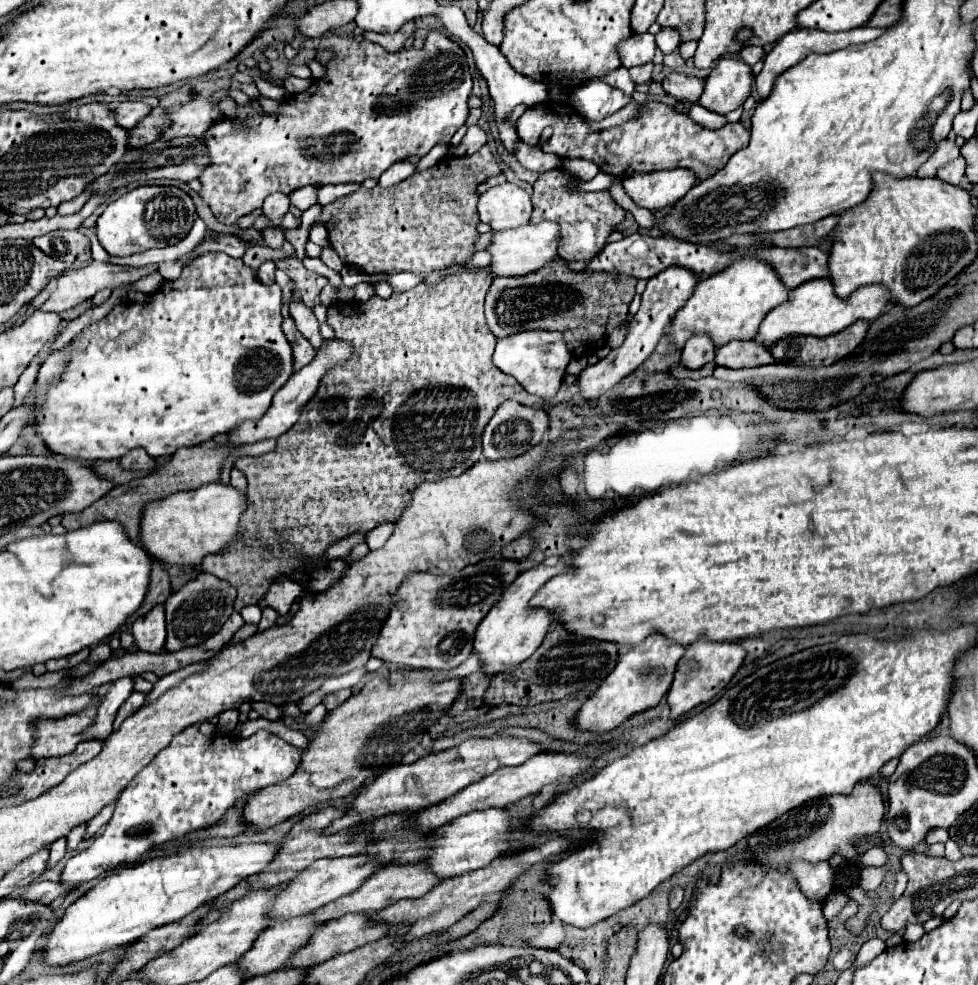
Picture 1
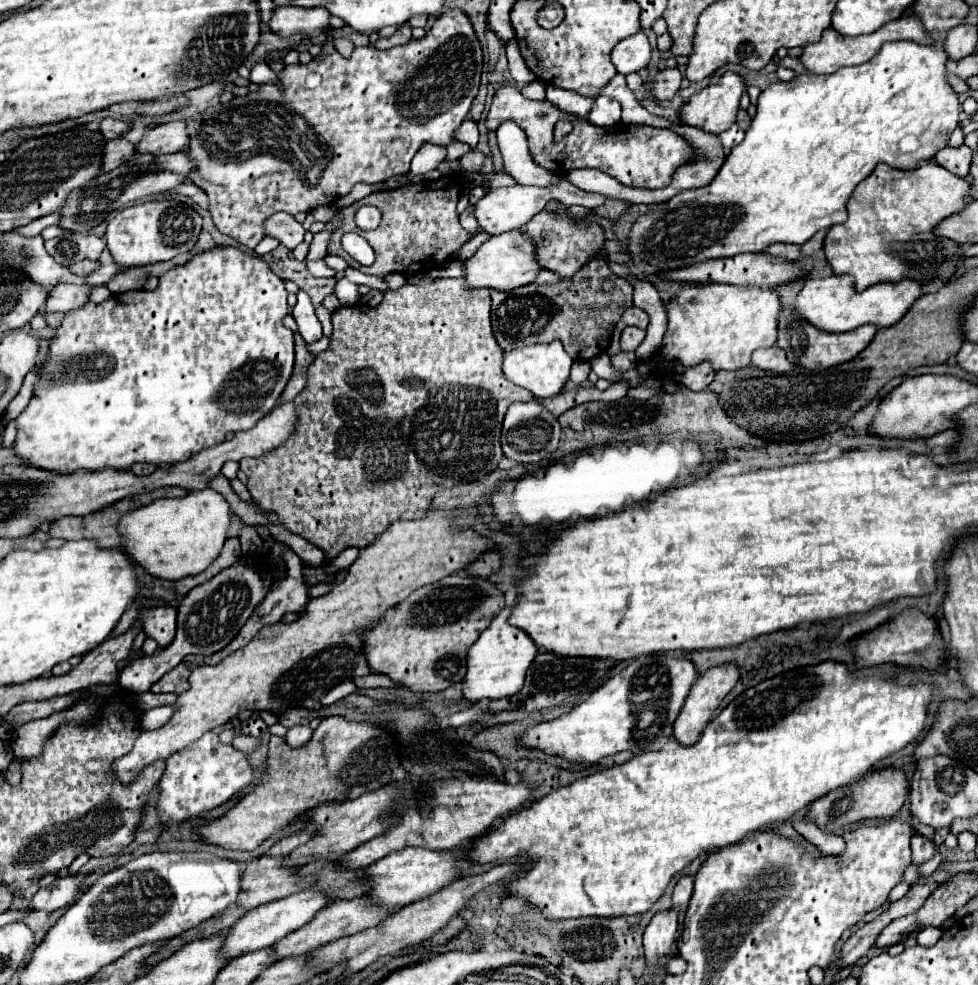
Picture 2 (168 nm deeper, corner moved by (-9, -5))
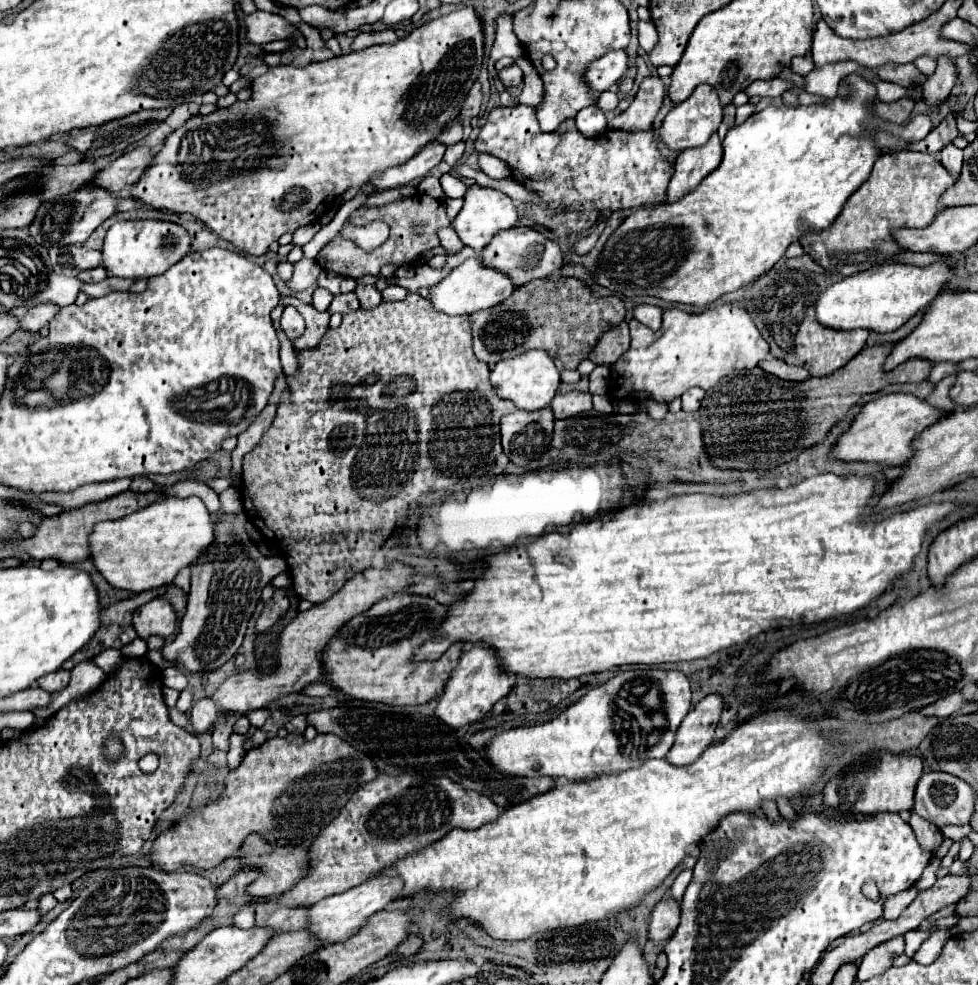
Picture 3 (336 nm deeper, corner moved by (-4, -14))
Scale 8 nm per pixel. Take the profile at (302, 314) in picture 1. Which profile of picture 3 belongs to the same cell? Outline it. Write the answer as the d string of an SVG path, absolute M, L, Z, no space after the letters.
M294 306L284 308L280 324L282 324L282 330L286 332L288 340L296 340L304 334L304 318L300 316L300 312Z

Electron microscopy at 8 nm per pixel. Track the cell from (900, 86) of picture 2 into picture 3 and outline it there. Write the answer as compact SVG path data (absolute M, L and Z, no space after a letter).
M850 74L844 78L844 84L848 88L848 96L836 96L832 100L826 100L822 104L810 104L810 106L786 106L786 104L780 104L780 106L766 106L764 110L760 112L754 112L744 124L740 126L734 126L728 130L726 138L724 138L724 158L720 162L720 166L706 176L706 180L702 180L702 184L686 194L682 200L678 202L672 202L672 204L658 204L654 208L640 208L636 212L632 212L622 224L620 228L610 236L610 240L606 242L602 254L600 254L600 266L598 270L594 272L594 278L598 284L610 288L614 294L618 296L656 296L656 298L662 298L662 300L668 300L668 302L682 302L682 304L694 304L694 306L704 306L704 304L710 304L714 302L716 298L724 296L726 292L734 292L738 290L740 286L746 286L748 282L760 278L764 272L768 272L786 252L786 248L792 244L792 242L798 242L802 238L802 228L804 228L804 222L806 222L806 230L808 232L822 232L826 230L836 218L838 214L842 212L842 206L846 204L848 196L852 196L860 186L862 182L866 182L874 162L886 152L884 148L880 148L876 144L876 134L878 132L886 132L898 140L904 140L904 142L918 142L922 138L928 136L928 132L932 130L932 116L930 114L916 114L912 116L912 120L904 122L904 124L894 124L890 120L884 120L876 114L876 84L874 82L868 82L864 76L858 76L858 74Z

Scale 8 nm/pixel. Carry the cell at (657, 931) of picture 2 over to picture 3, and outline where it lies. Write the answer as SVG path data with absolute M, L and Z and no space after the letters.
M666 896L650 914L648 924L648 938L654 944L660 944L668 940L680 922L680 902L676 902L672 896Z

